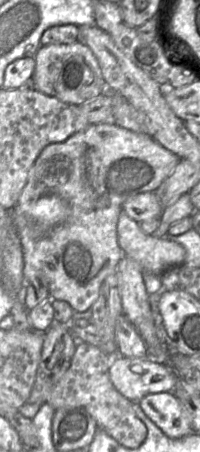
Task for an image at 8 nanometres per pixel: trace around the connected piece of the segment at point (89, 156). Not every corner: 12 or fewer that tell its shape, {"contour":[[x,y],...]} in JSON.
{"contour":[[90,124],[47,145],[18,205],[71,215],[20,237],[25,283],[85,312],[123,257],[130,196],[180,158],[145,133]]}

